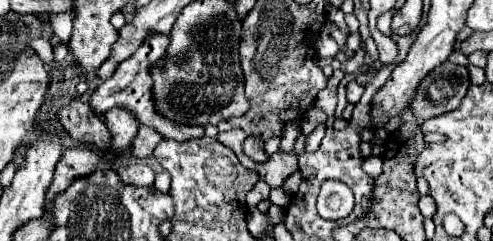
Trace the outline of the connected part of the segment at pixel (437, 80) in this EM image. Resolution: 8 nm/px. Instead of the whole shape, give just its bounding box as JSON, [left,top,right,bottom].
[411,62,471,120]

